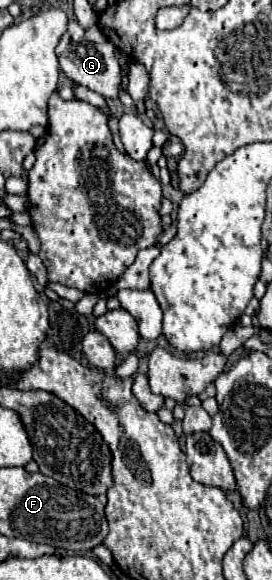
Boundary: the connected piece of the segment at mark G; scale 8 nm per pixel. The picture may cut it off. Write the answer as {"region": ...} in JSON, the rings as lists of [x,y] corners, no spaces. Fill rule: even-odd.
{"region":[[[71,18],[67,24],[67,32],[61,36],[55,48],[55,54],[57,54],[61,70],[65,72],[69,80],[89,90],[95,90],[97,94],[105,98],[117,98],[119,86],[121,86],[121,68],[115,58],[115,46],[111,46],[111,42],[95,44],[95,42],[85,40],[85,28],[81,28],[79,22]]]}

